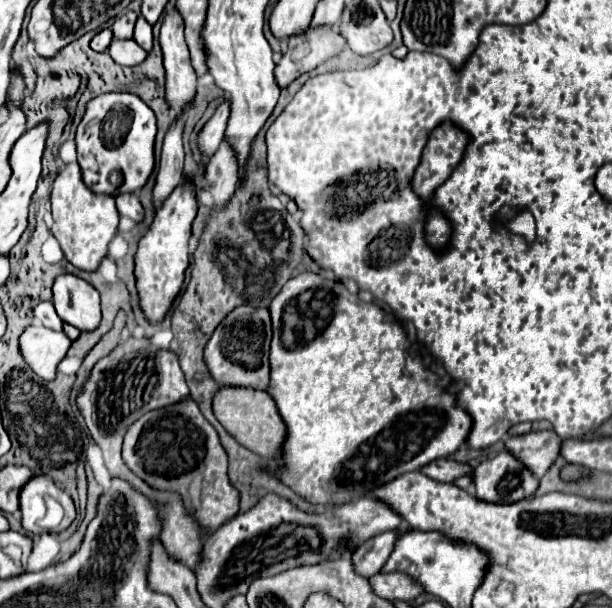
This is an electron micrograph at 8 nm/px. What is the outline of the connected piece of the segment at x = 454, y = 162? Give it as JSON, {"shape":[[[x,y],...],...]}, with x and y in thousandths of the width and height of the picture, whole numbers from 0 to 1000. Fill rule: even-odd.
{"shape":[[[735,201],[716,207],[706,217],[693,243],[690,266],[680,276],[673,296],[676,316],[690,329],[699,329],[709,319],[709,313],[739,286],[739,276],[748,273],[761,237],[765,224]]]}

